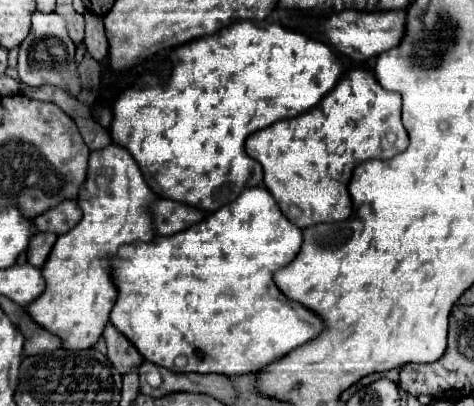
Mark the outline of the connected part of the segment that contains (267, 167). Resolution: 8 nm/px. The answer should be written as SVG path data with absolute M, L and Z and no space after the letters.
M350 70L310 112L250 134L246 152L262 164L264 186L298 228L342 222L352 212L348 194L352 170L364 160L388 160L406 150L408 132L400 122L400 110L400 94L384 90L366 70Z

